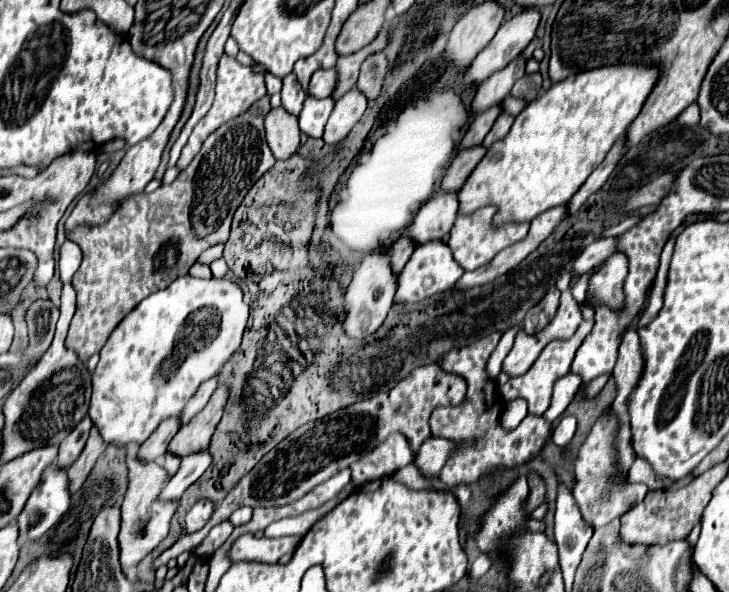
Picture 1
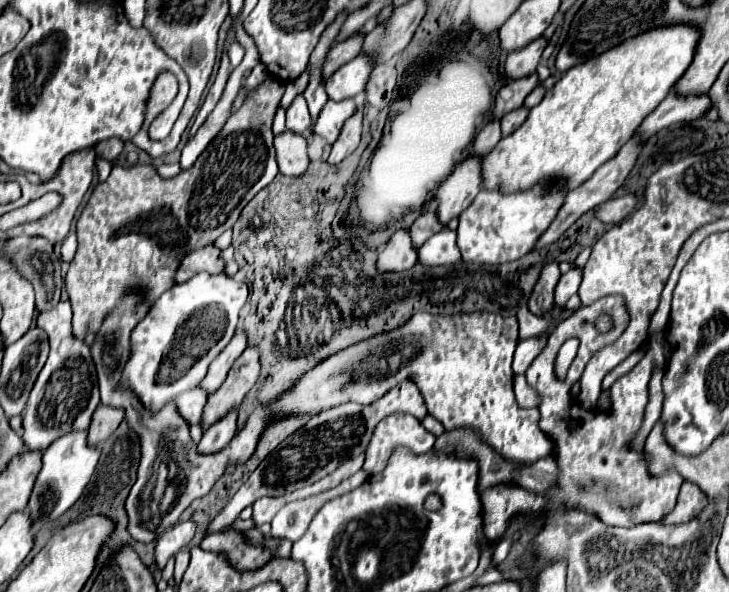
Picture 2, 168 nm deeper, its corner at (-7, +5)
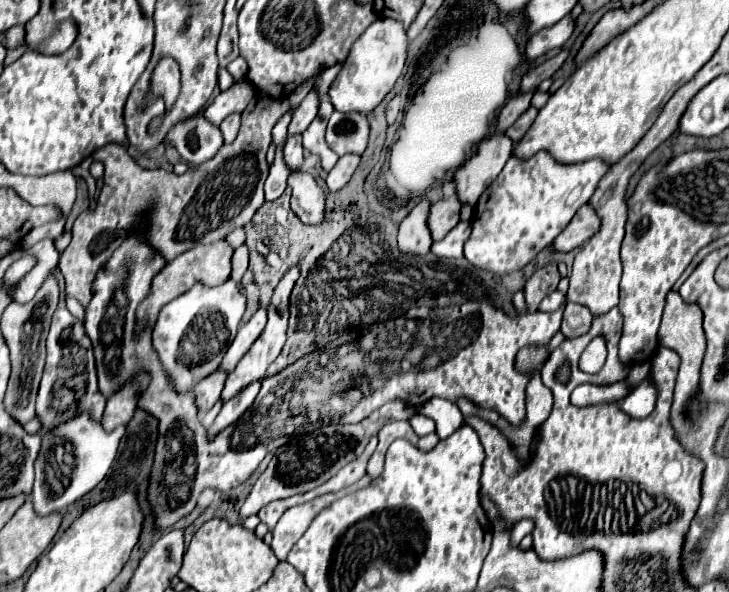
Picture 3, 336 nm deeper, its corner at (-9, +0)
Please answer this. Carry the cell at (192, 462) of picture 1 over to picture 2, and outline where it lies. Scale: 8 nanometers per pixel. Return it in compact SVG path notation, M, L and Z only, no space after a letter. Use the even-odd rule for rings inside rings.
M232 410L228 416L224 416L222 420L218 420L216 424L210 426L210 430L204 432L200 444L198 444L198 452L200 454L216 454L218 450L224 450L230 442L230 438L236 432L236 410Z

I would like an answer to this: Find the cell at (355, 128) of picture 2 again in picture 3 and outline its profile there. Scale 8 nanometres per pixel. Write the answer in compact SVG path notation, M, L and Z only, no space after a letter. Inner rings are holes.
M344 155L344 157L340 157L338 163L336 163L336 167L326 177L328 191L332 191L332 193L340 191L352 179L358 163L360 163L358 155Z

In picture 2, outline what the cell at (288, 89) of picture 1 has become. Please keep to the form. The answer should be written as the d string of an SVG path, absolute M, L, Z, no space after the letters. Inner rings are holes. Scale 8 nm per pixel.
M298 94L298 98L294 98L292 106L286 112L286 130L292 130L296 134L304 134L312 124L310 118L310 110L306 106L306 98L304 94Z

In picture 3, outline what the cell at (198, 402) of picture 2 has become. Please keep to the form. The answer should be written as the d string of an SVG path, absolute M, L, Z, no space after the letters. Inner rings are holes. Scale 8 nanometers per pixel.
M218 369L214 371L212 375L204 377L196 389L194 389L194 395L196 395L196 405L200 409L200 413L206 413L210 411L210 407L220 399L220 393L222 393L222 387L224 387L224 381L226 381L228 373L224 369Z

